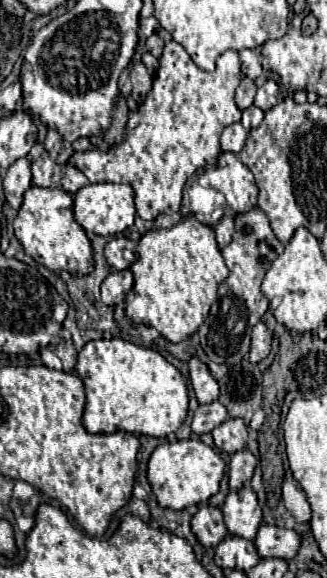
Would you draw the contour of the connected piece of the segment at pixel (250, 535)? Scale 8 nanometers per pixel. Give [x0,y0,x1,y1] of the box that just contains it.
[223,484,261,540]

